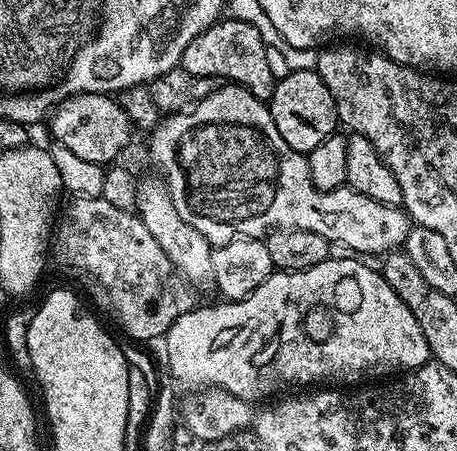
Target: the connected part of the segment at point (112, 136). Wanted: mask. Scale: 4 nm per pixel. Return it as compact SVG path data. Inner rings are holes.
M75 94L51 111L52 134L59 145L82 156L82 160L112 164L128 146L134 123L115 97L106 94ZM116 158L116 159L115 159Z

